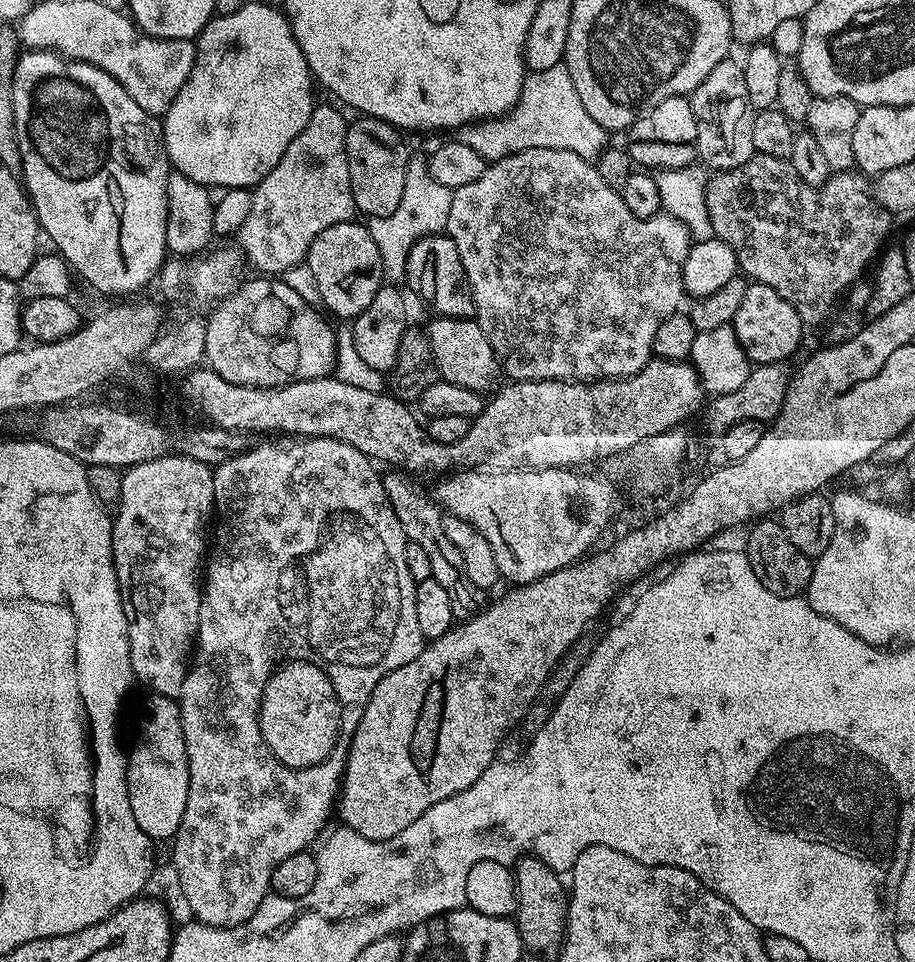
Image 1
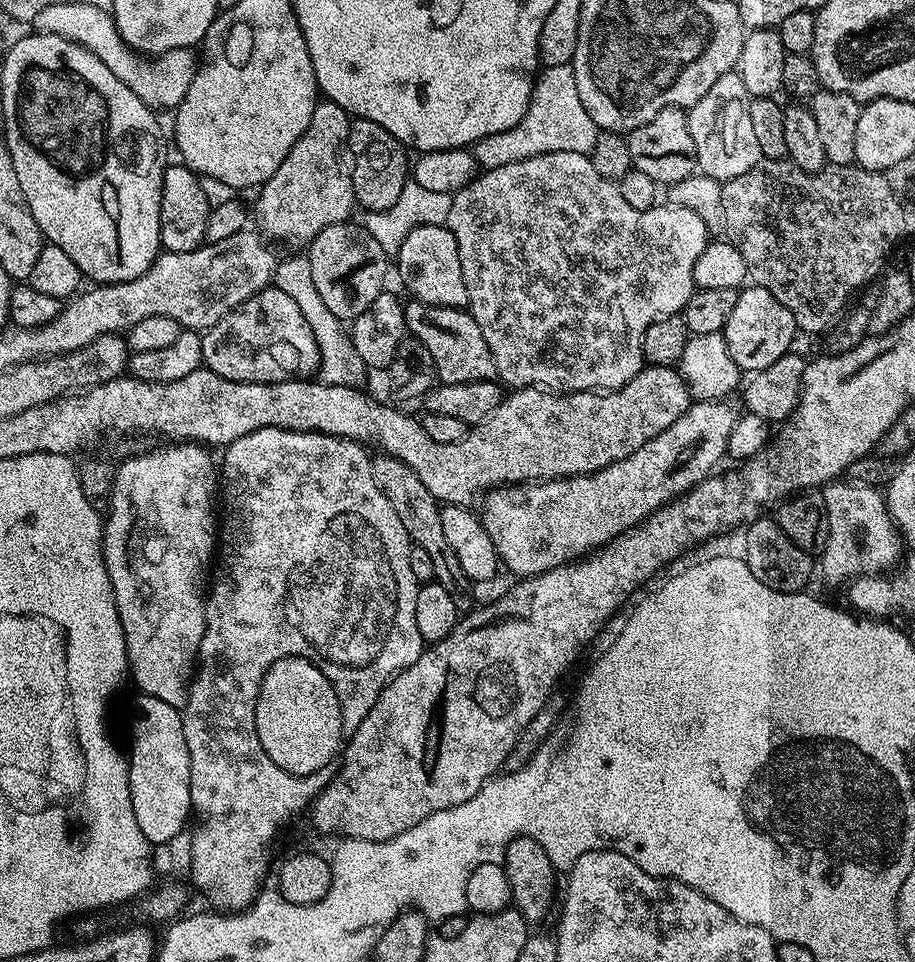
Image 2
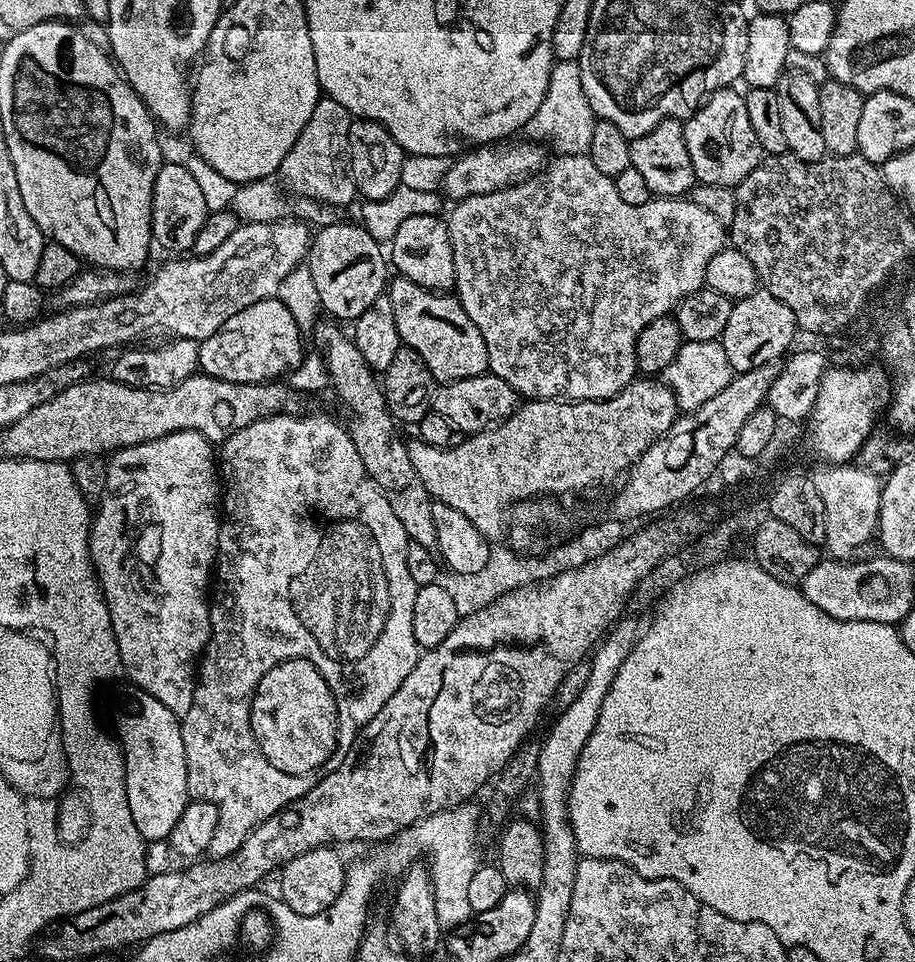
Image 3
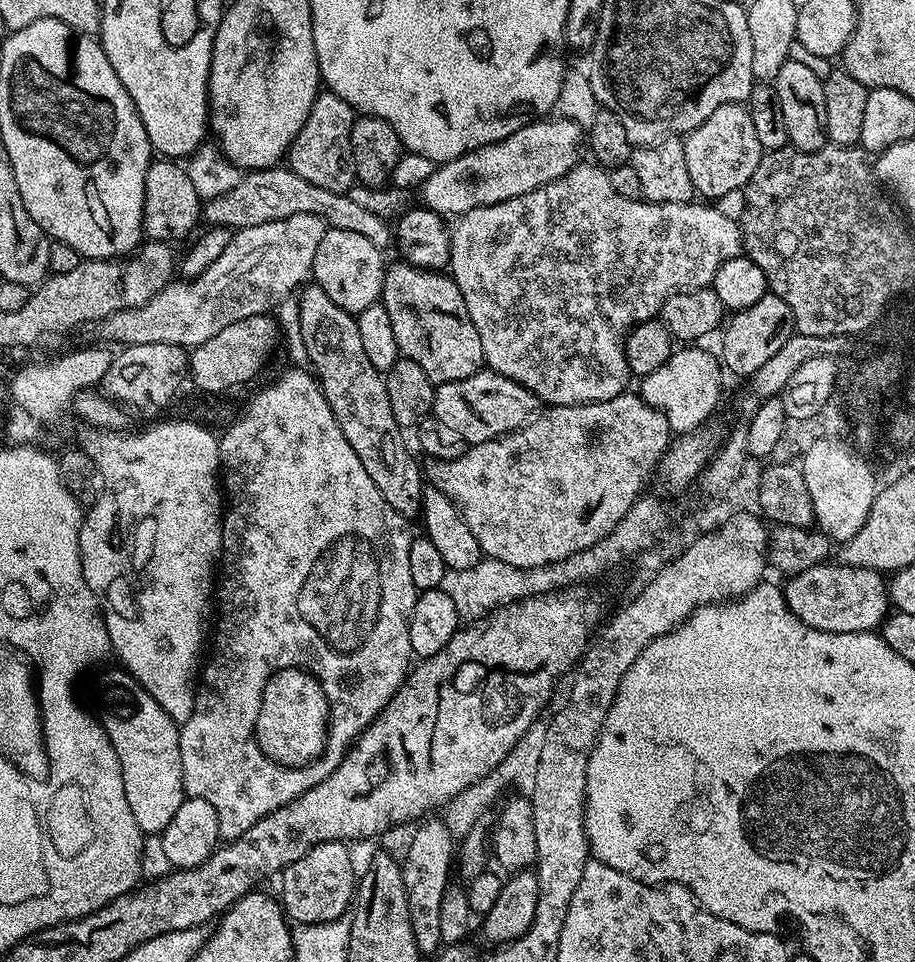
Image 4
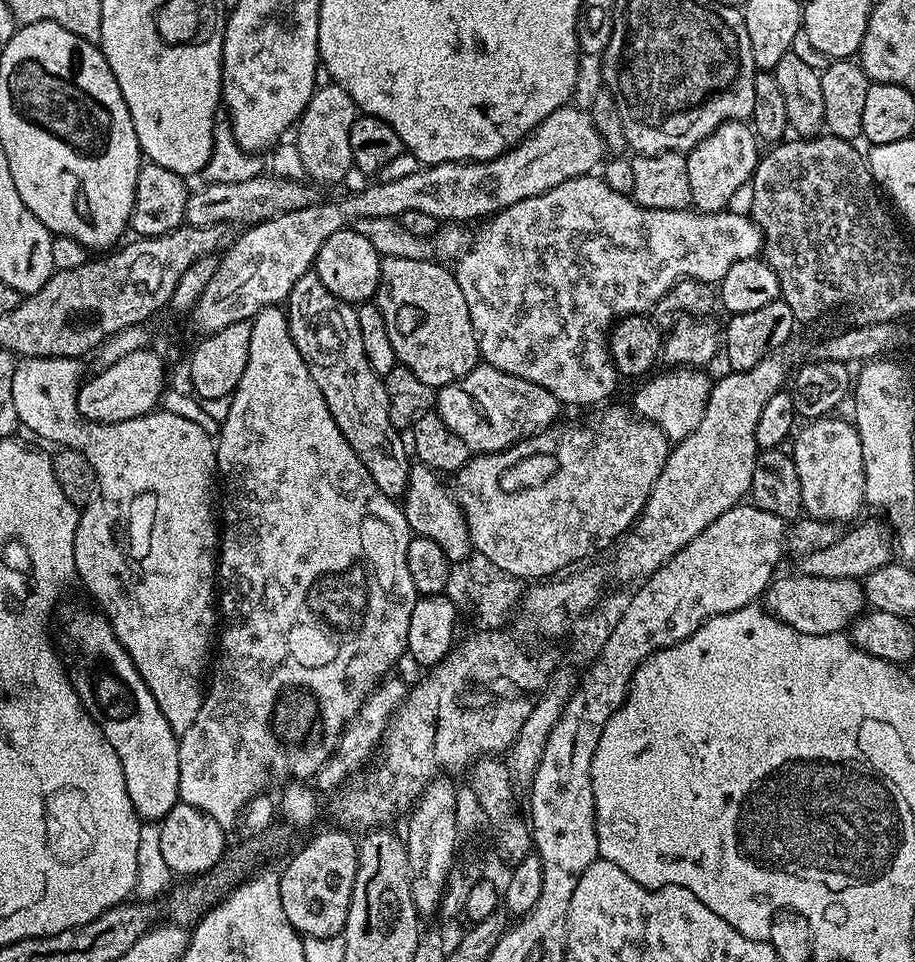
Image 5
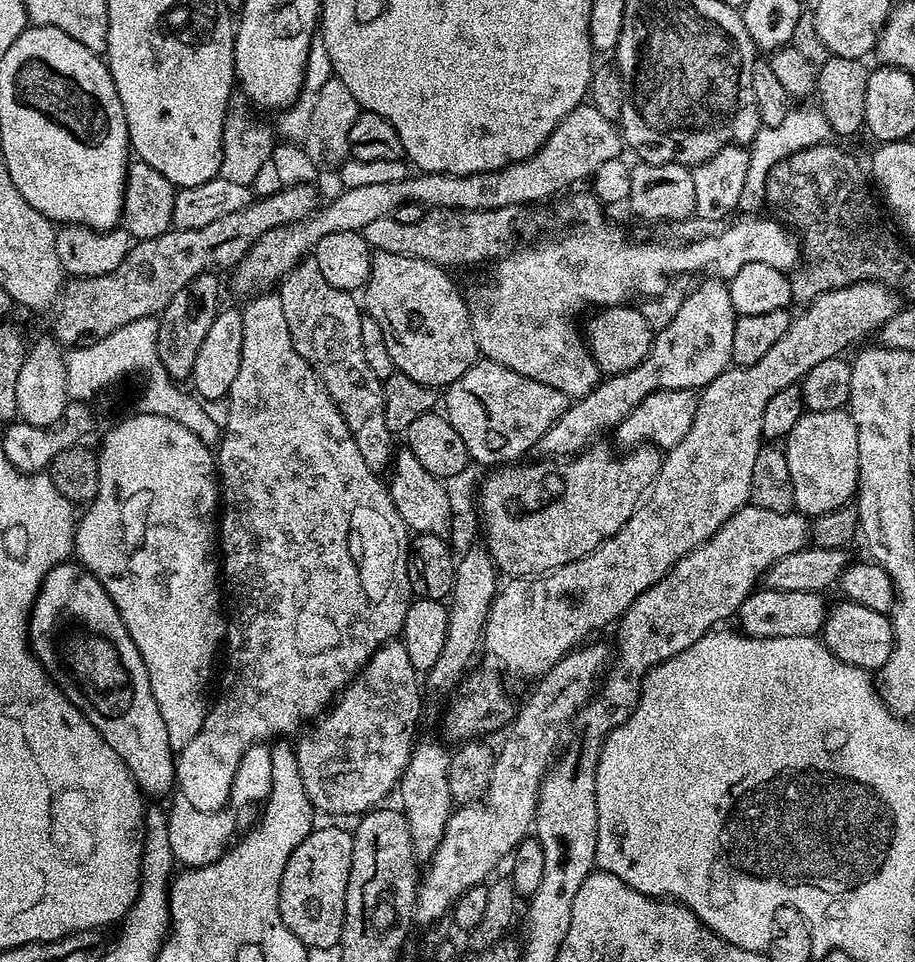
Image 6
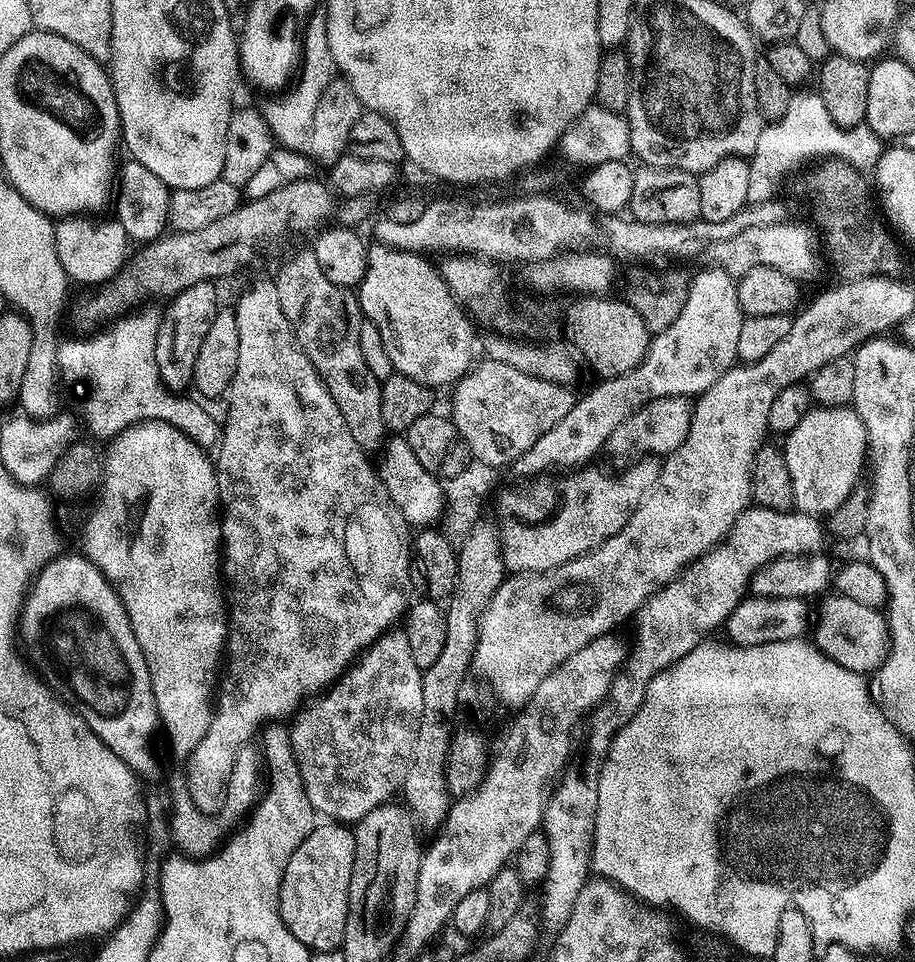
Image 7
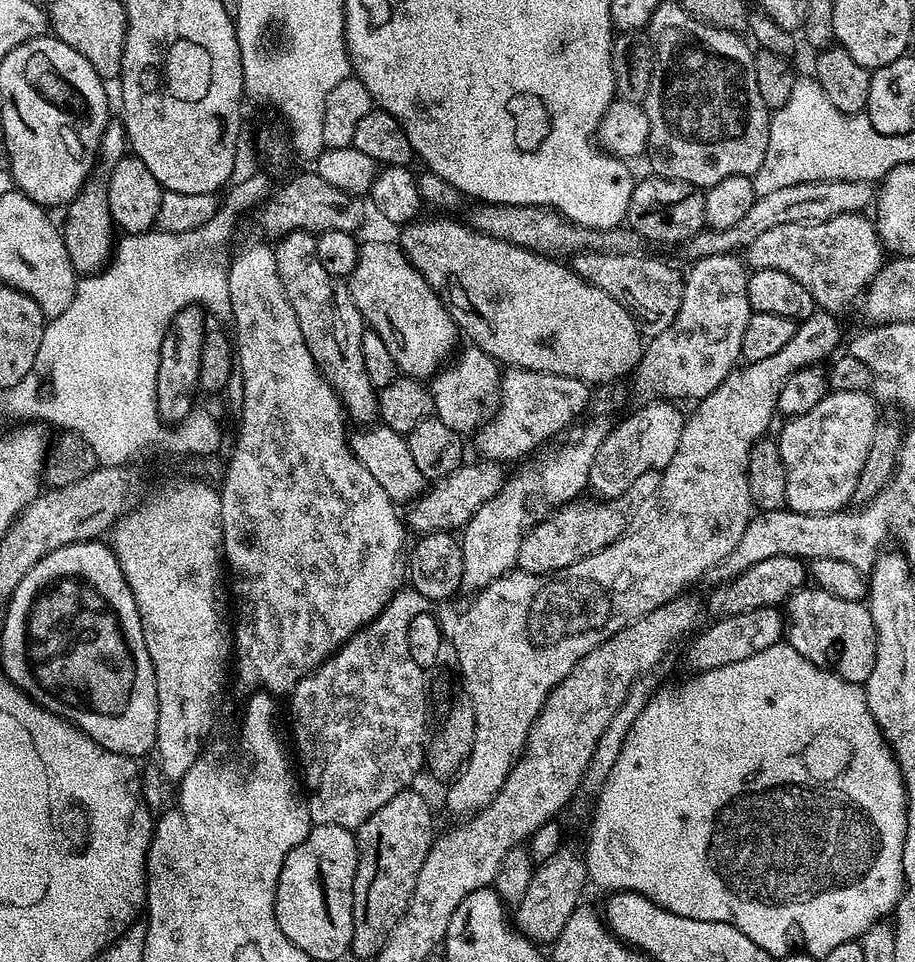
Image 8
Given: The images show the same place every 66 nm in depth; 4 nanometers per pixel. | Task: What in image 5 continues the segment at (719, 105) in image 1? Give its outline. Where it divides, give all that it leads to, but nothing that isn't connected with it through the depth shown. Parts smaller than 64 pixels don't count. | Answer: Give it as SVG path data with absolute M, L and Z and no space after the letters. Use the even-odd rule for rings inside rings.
M727 120L727 122L722 126L718 126L718 130L714 130L714 134L710 134L708 137L706 137L705 140L694 145L692 151L687 153L686 156L686 175L688 175L690 178L690 194L692 195L691 207L697 212L725 211L725 209L727 209L728 203L730 202L730 198L734 198L734 194L738 190L738 186L742 186L743 184L749 183L749 181L751 181L754 170L756 169L756 163L760 161L760 157L762 155L762 148L759 148L759 146L761 147L761 145L758 143L758 137L755 131L753 131L753 129L742 120Z

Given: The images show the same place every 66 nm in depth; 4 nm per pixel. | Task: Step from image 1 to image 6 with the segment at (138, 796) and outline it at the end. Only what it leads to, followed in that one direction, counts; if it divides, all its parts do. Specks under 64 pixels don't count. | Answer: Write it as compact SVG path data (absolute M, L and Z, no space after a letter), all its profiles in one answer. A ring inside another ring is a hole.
M76 562L50 569L28 616L28 643L60 693L82 710L94 730L110 742L114 754L126 762L141 793L148 798L171 793L176 783L176 762L166 738L166 722L158 714L160 704L154 702L150 690L146 662L142 662L122 614L98 578Z

